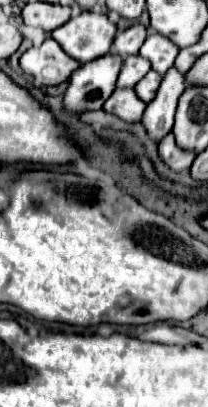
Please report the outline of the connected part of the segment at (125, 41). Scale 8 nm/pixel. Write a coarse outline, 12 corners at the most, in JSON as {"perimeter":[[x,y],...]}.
{"perimeter":[[134,24],[120,32],[112,52],[120,56],[138,54],[148,28]]}

